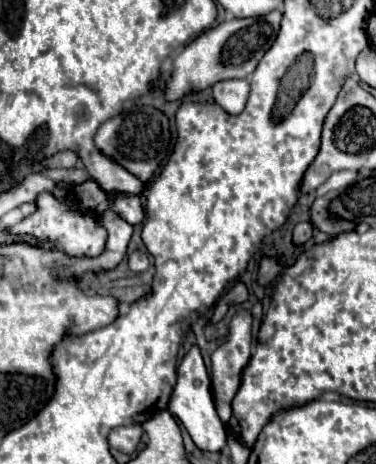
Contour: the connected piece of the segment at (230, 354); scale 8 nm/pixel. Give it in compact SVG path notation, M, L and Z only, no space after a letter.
M240 310L232 316L232 322L230 322L230 332L228 332L228 338L212 352L210 360L212 360L212 388L214 388L214 402L216 402L216 408L218 408L218 416L222 422L228 422L230 416L232 416L232 408L230 408L230 402L240 386L240 374L244 370L244 366L248 364L250 360L250 340L252 340L252 334L250 334L250 322L252 322L252 316L248 310Z

